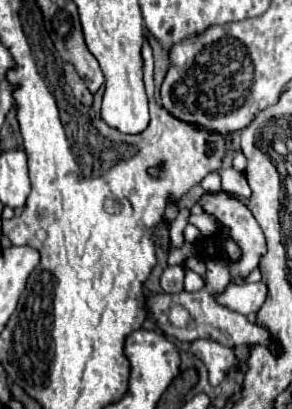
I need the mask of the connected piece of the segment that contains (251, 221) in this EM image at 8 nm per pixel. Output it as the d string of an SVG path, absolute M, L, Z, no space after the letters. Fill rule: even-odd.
M218 191L218 193L204 193L200 197L200 205L208 215L214 215L220 223L220 227L228 229L228 237L238 245L240 249L240 257L236 261L230 261L230 275L234 281L244 281L258 265L262 255L266 255L266 239L262 235L262 229L258 227L258 221L254 219L252 211L236 197L232 197L226 191Z

